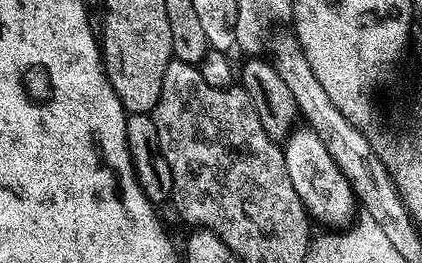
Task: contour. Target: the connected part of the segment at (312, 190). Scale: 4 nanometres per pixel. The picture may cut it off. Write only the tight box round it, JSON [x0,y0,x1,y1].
[282,125,356,218]

